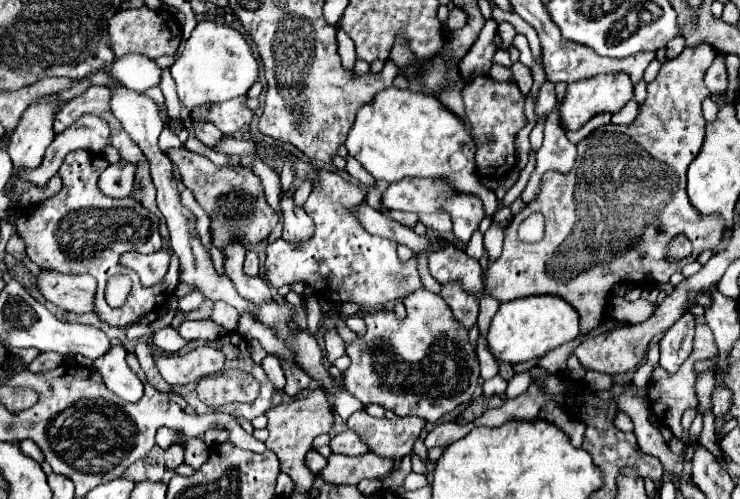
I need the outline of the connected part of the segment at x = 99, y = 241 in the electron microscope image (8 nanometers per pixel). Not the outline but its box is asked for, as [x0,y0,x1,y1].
[16,150,178,326]

